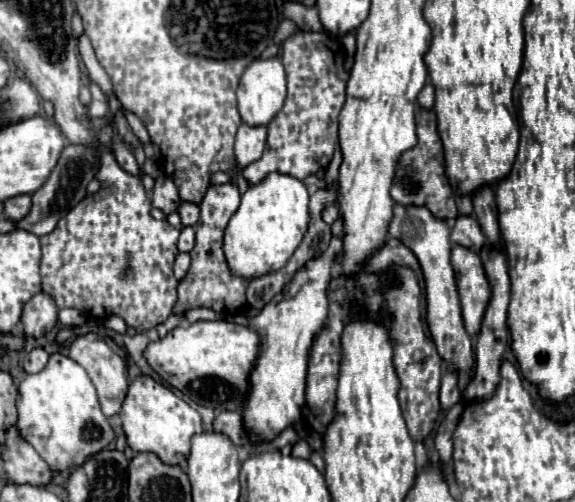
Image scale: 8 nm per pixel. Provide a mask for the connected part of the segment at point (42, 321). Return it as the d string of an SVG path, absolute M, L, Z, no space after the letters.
M46 292L34 294L28 300L28 304L24 306L22 324L24 324L24 332L28 332L28 336L40 338L46 332L50 332L58 324L58 306L56 306L54 298Z

